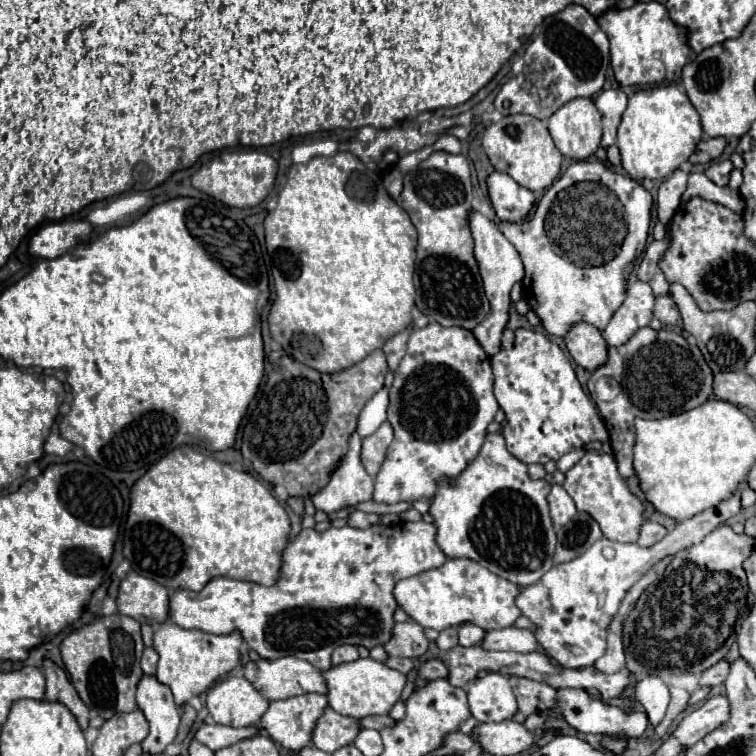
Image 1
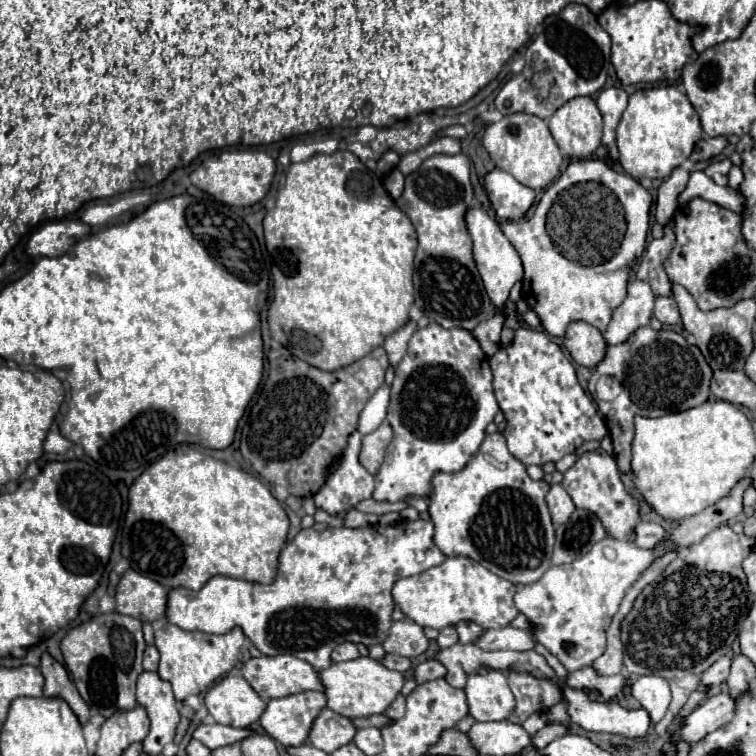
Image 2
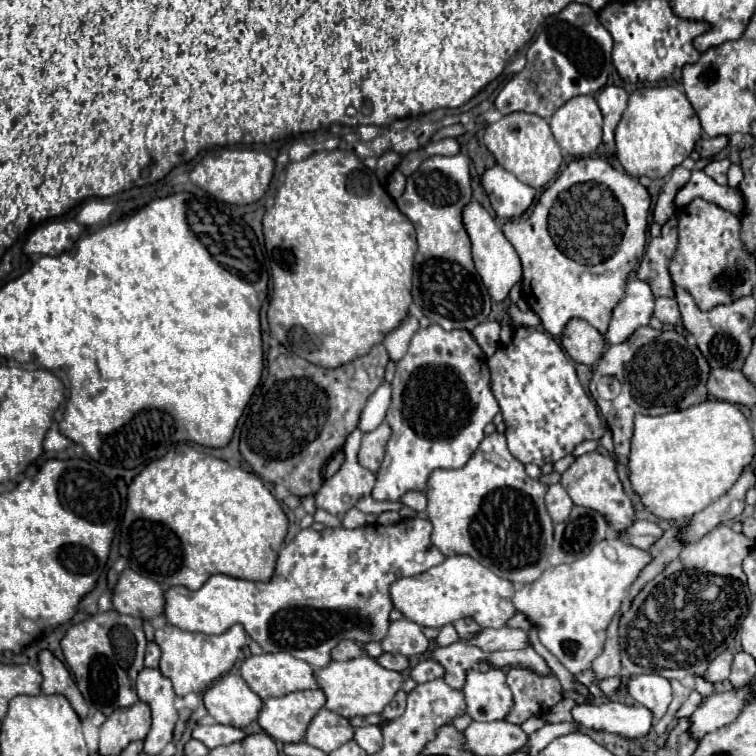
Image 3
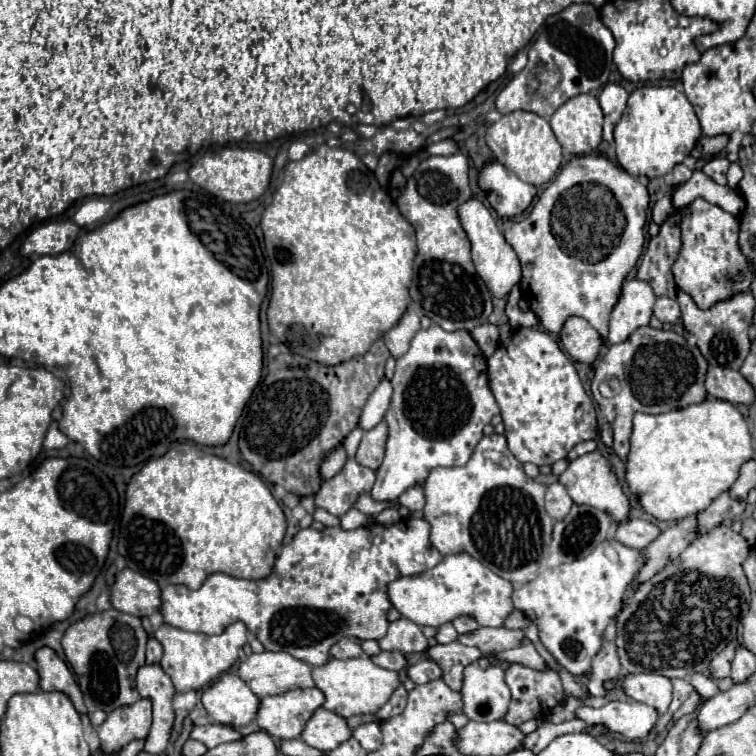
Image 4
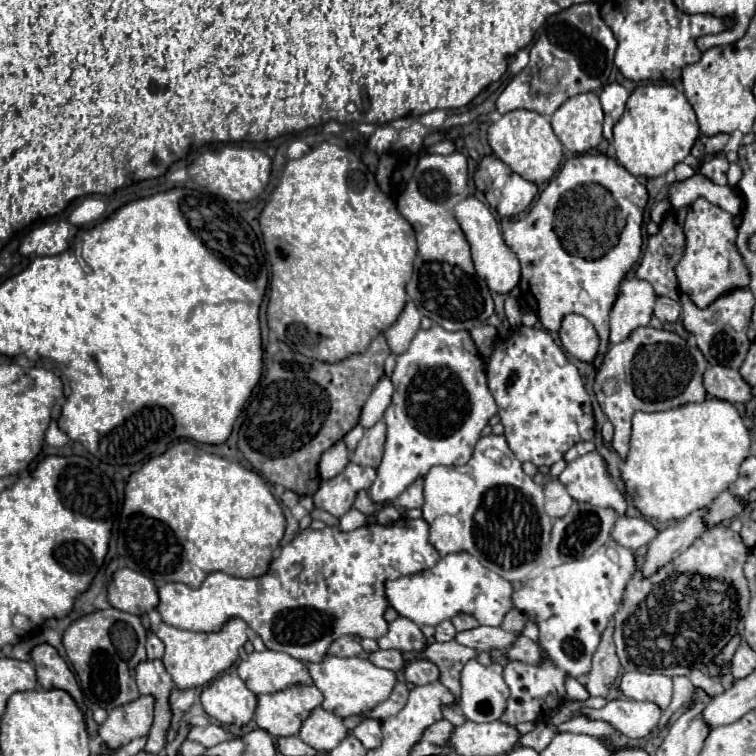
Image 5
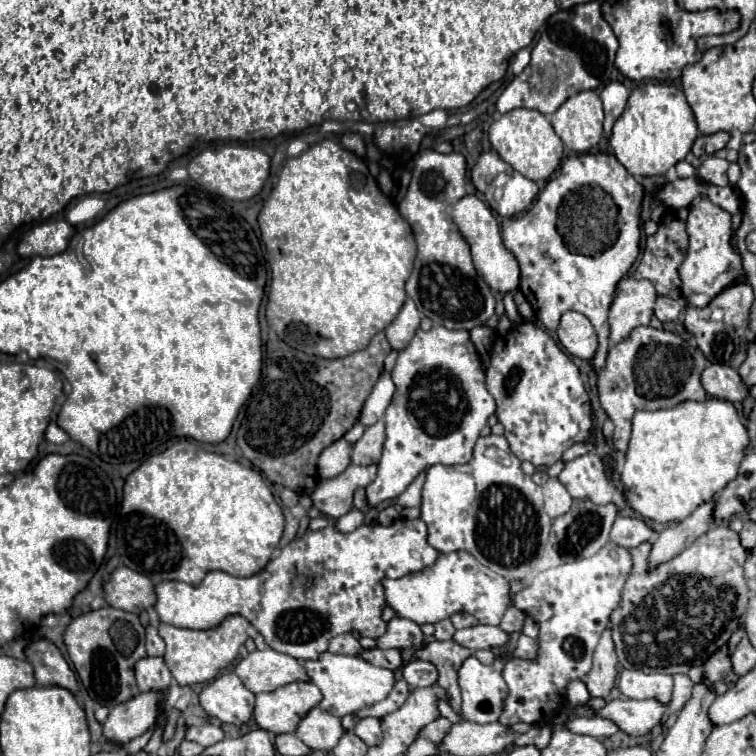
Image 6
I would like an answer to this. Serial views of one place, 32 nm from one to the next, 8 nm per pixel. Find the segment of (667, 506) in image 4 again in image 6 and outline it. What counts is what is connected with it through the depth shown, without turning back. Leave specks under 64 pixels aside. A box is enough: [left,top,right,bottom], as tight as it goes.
[620,400,748,522]

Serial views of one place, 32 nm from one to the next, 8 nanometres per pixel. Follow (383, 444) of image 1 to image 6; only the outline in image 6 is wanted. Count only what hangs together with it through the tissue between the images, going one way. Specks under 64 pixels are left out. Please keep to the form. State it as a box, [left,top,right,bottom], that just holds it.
[352,422,384,464]

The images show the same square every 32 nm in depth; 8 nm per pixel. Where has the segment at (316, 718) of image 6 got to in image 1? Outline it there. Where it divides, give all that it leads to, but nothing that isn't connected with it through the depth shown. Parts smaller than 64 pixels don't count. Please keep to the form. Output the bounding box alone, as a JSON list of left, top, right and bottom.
[312,708,360,754]

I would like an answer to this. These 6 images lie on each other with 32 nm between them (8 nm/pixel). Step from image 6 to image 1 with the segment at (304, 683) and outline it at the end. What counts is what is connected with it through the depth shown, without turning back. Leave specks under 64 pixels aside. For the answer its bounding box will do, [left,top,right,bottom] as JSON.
[260,694,328,750]

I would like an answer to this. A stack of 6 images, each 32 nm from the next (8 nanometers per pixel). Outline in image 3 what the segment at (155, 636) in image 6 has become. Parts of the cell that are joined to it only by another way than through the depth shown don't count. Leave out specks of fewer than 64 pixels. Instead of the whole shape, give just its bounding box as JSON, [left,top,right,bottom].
[144,642,160,668]

